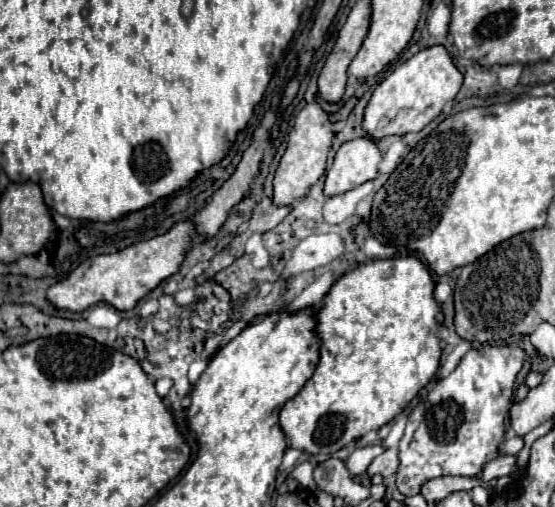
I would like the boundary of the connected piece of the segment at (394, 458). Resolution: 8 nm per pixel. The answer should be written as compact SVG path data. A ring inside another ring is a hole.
M390 447L390 449L386 449L380 457L376 457L376 459L370 463L370 467L368 467L366 473L368 473L370 477L376 475L376 473L380 473L382 477L388 477L388 475L394 475L394 473L396 473L398 465L400 465L400 461L398 461L398 449L396 449L396 447Z

